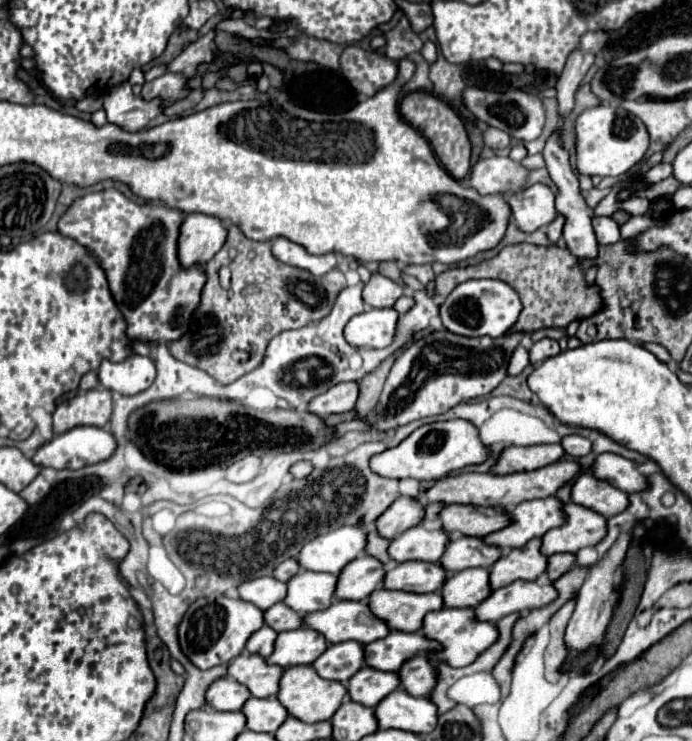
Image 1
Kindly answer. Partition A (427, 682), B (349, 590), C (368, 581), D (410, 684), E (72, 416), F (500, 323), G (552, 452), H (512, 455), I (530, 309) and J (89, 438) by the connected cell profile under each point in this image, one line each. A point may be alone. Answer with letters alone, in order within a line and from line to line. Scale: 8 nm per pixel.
A D
B C
E
F
G H
I
J

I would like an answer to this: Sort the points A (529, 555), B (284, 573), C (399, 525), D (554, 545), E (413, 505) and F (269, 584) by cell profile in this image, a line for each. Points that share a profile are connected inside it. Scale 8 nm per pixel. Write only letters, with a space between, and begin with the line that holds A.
A
B
C E
D
F

